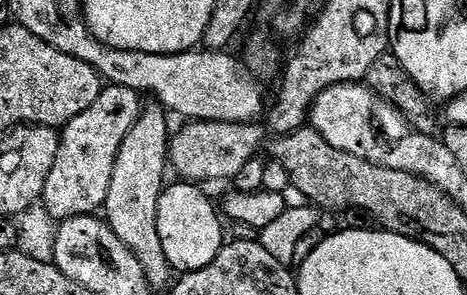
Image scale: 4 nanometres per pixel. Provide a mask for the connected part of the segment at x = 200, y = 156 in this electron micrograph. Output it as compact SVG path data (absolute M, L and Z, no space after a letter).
M199 120L186 123L172 133L169 142L169 163L172 171L177 171L182 181L205 182L201 180L236 181L239 170L247 162L258 159L261 148L260 123L219 122L218 120Z

